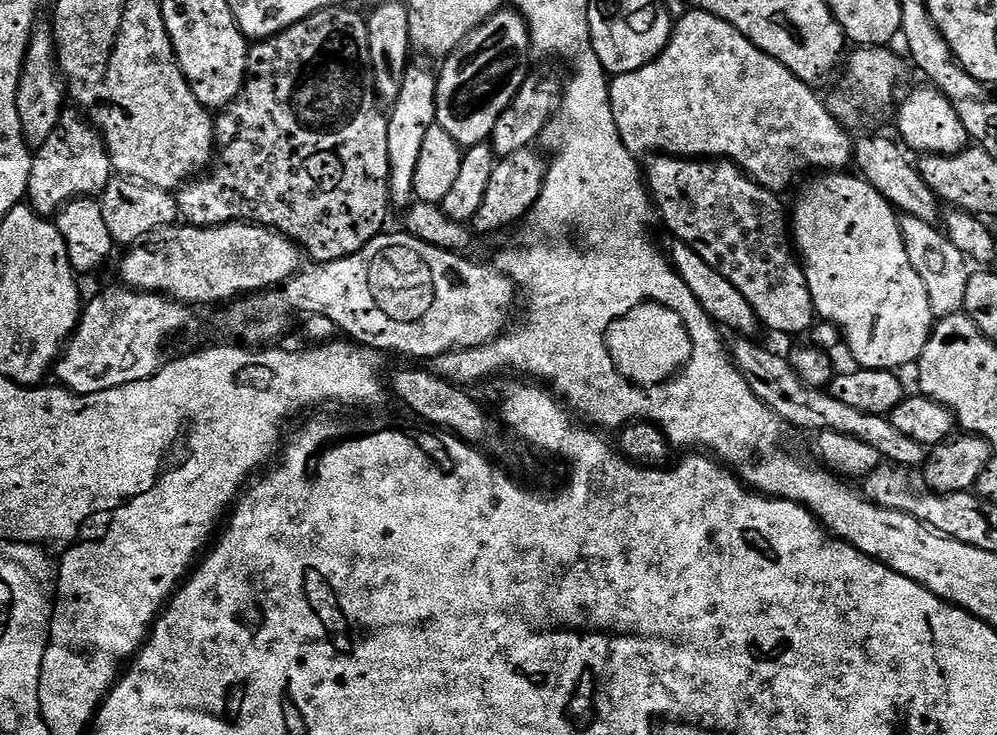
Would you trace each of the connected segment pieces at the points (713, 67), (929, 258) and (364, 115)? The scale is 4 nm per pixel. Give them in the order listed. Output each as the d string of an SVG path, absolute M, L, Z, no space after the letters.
M699 10L685 11L684 15L675 21L672 29L672 36L668 40L668 45L660 51L660 54L653 58L646 66L642 66L633 72L627 72L621 76L612 76L608 89L610 90L610 106L614 110L614 122L618 126L618 134L626 146L626 150L631 156L637 158L655 157L657 154L666 156L682 156L685 158L719 158L727 160L736 165L737 168L744 169L752 179L758 181L762 187L768 188L771 192L784 194L784 191L799 178L803 172L808 172L811 168L816 170L844 170L853 163L854 160L854 140L849 129L841 126L830 114L827 103L815 96L813 85L804 84L791 70L782 66L770 54L758 50L754 42L750 42L730 22L718 18L709 12Z
M904 216L900 222L900 229L906 242L906 254L910 254L910 266L918 270L918 278L922 278L922 286L926 286L933 317L957 315L964 307L970 275L970 264L962 250L958 250L958 246L954 246L954 242L950 242L937 225L927 224L913 216Z
M343 6L326 8L313 16L307 16L302 22L290 26L277 36L253 43L248 50L248 79L244 83L240 99L229 104L214 120L219 144L218 163L207 174L189 180L175 193L181 217L189 225L198 228L217 228L237 222L255 222L265 228L275 228L284 236L289 236L295 244L299 244L303 255L307 259L309 256L312 259L309 261L316 264L329 264L352 256L367 246L375 236L381 235L385 231L384 223L388 220L388 208L390 209L392 198L390 138L388 116L383 106L385 107L382 97L376 90L376 75L370 58L370 34L363 15L360 17L358 13Z

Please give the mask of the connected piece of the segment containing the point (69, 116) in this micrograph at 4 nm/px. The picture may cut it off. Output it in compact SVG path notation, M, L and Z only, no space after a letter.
M66 110L60 116L54 134L35 149L28 183L27 203L38 215L52 218L72 200L99 197L114 179L112 159L104 137L83 111Z

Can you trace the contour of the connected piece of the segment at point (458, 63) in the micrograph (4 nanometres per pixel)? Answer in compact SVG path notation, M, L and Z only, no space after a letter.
M501 10L494 13L485 24L475 28L446 57L443 61L444 69L439 69L436 84L436 124L438 127L446 130L446 134L450 134L450 138L454 138L454 142L458 142L461 149L467 150L476 144L485 143L491 137L498 118L502 117L503 112L522 90L523 84L530 75L530 69L533 67L532 56L534 57L532 32L528 29L528 23L524 17L515 10Z

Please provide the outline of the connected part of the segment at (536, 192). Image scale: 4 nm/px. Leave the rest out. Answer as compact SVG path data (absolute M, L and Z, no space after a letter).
M531 147L518 150L504 159L497 159L494 175L490 178L490 186L482 198L482 206L478 206L478 214L470 222L473 233L500 232L511 224L525 219L544 189L544 179L548 173L549 161L543 160Z

